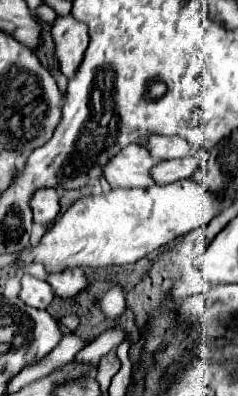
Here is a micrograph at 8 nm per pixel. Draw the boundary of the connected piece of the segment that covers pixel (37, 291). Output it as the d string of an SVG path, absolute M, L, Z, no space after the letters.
M28 273L22 275L22 291L20 291L20 299L30 305L30 307L36 307L36 309L46 309L50 303L52 303L52 287L38 279L38 277L32 277Z

